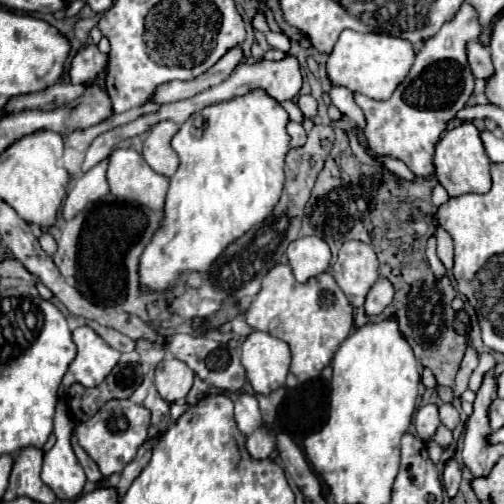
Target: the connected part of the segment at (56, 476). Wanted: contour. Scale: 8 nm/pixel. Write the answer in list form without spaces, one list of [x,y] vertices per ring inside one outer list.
[[[61,403],[55,415],[55,445],[43,457],[41,479],[53,489],[61,501],[77,499],[87,483],[85,471],[71,449],[71,431],[75,429],[67,407]]]

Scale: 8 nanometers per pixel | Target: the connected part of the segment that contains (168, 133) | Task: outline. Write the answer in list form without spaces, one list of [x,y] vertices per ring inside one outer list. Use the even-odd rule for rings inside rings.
[[[159,121],[155,127],[151,127],[143,143],[143,159],[155,173],[163,177],[171,177],[179,165],[179,157],[171,149],[171,139],[177,129],[179,125],[173,121]]]

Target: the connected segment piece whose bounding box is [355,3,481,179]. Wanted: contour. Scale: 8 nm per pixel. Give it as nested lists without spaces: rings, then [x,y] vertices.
[[[463,3],[457,15],[445,23],[435,37],[423,43],[409,75],[395,89],[391,99],[375,101],[365,95],[355,95],[355,101],[367,119],[367,141],[379,155],[401,159],[415,175],[425,179],[431,177],[435,145],[447,123],[461,107],[465,107],[473,93],[473,75],[469,71],[465,45],[479,37],[479,33],[481,23],[477,21],[477,9]]]

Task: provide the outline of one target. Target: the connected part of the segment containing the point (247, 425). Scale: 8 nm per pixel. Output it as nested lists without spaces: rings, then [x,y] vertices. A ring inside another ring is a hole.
[[[247,393],[237,395],[235,421],[237,421],[237,427],[241,429],[241,433],[245,437],[249,437],[249,433],[253,433],[253,429],[257,429],[257,425],[261,425],[259,405],[257,405],[257,399],[253,395],[247,395]]]

